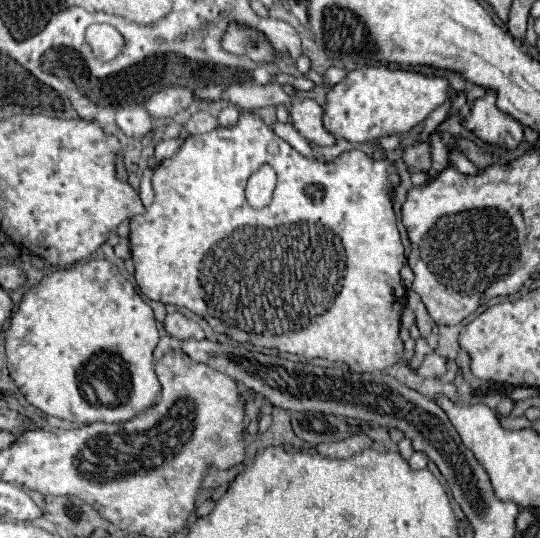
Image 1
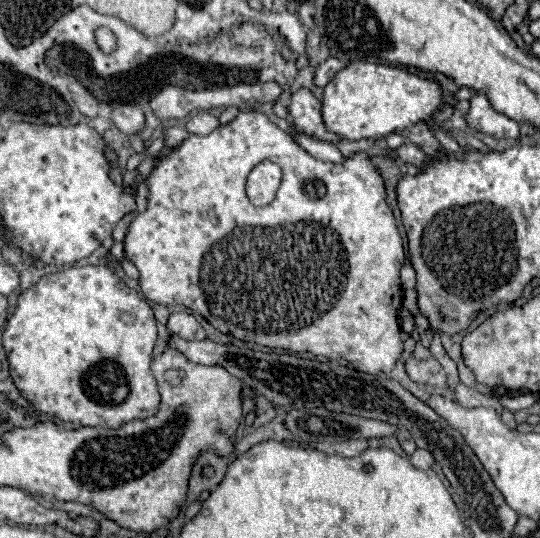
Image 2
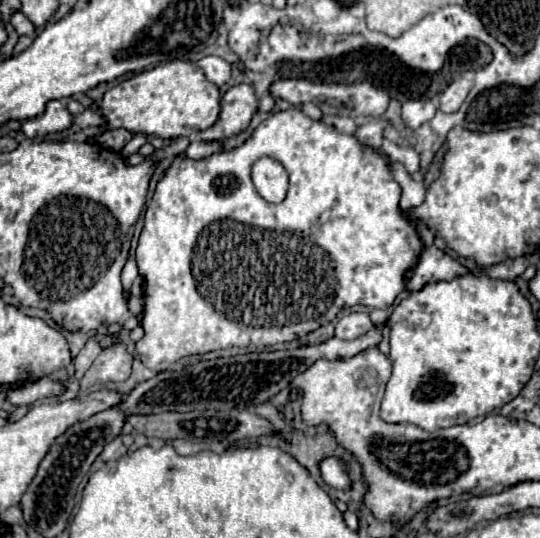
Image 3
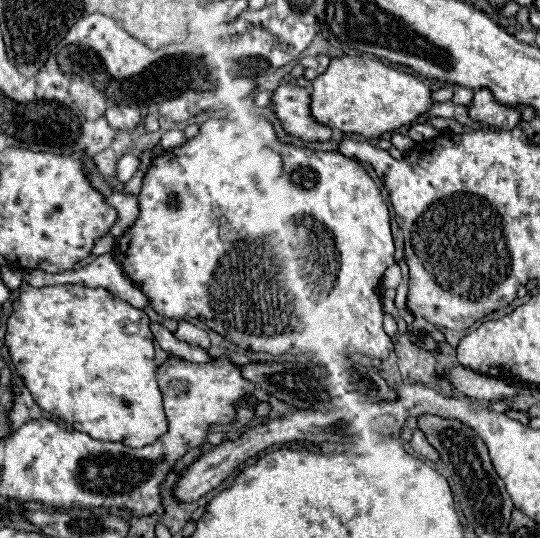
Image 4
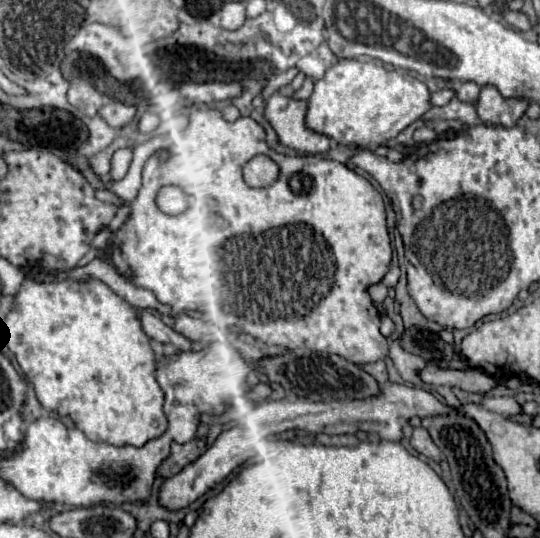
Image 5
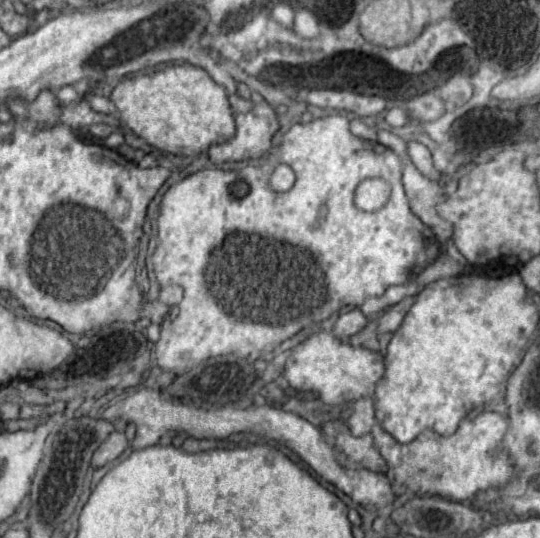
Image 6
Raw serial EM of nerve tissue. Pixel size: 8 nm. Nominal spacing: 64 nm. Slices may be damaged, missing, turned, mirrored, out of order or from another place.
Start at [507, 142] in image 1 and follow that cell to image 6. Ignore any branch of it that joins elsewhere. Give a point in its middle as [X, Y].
[41, 109]

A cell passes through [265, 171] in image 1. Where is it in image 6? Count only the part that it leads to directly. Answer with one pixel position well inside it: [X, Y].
[282, 178]

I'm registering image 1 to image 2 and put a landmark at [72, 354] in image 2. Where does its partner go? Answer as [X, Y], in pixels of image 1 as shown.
[73, 353]

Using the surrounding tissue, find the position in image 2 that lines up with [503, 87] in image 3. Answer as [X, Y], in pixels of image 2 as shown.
[37, 91]

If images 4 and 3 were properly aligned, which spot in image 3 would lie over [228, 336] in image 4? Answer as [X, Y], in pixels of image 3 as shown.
[316, 323]

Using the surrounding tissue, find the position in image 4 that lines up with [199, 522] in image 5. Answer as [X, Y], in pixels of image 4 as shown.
[202, 523]

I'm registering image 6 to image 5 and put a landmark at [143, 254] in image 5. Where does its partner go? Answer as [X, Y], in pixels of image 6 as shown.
[398, 249]

